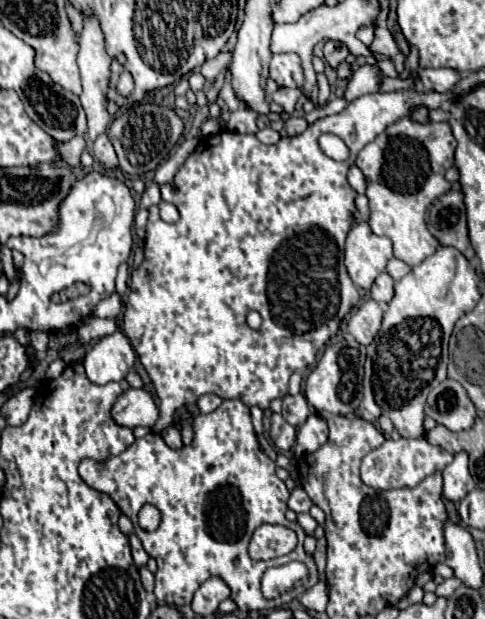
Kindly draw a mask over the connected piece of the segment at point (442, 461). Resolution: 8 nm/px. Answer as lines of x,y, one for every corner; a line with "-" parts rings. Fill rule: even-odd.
424,437
418,439
386,439
382,447
370,451
360,465
360,477
368,487
374,489
400,489
400,487
414,487
424,477
442,471
448,463
452,463
452,455
436,445
430,445

